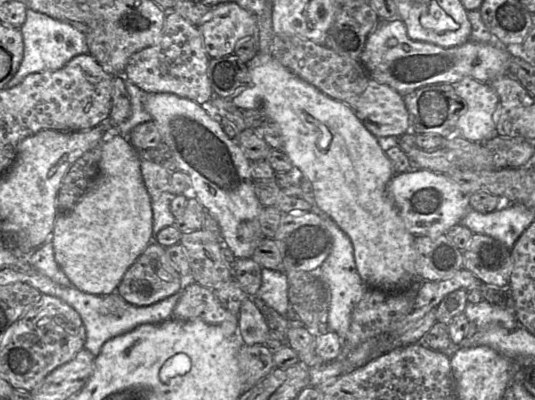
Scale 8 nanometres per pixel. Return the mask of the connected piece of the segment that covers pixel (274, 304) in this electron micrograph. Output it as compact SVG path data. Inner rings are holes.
M261 269L262 283L257 296L282 316L291 311L288 298L289 279L286 273Z

